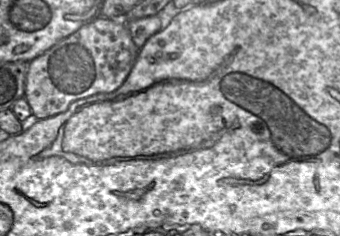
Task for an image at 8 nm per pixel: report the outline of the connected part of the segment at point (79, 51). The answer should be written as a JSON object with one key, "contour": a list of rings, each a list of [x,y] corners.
{"contour":[[[96,17],[28,63],[24,98],[32,114],[44,119],[65,112],[77,99],[115,91],[127,78],[139,50],[124,20]]]}

